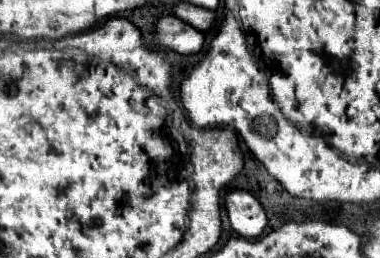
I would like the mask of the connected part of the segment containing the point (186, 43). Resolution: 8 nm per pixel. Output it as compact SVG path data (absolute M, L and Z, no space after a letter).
M163 16L157 22L155 44L161 50L197 54L197 52L201 52L203 42L205 42L203 32L195 30L193 26L187 26L183 20L177 20L175 16Z

